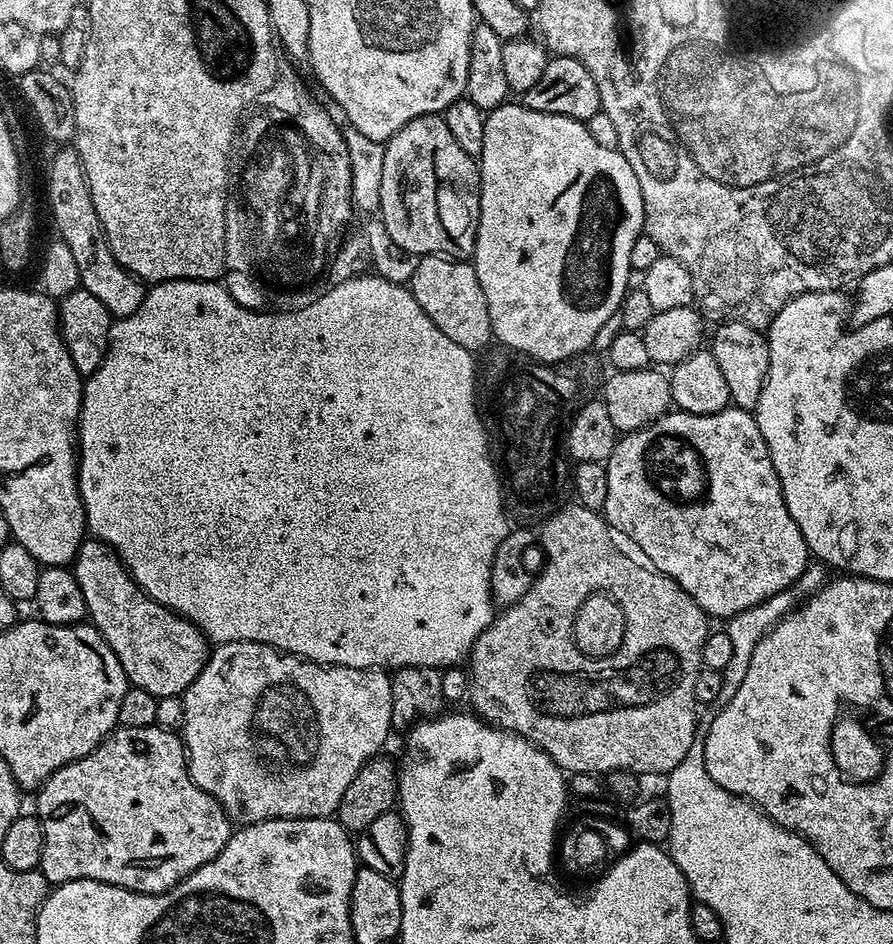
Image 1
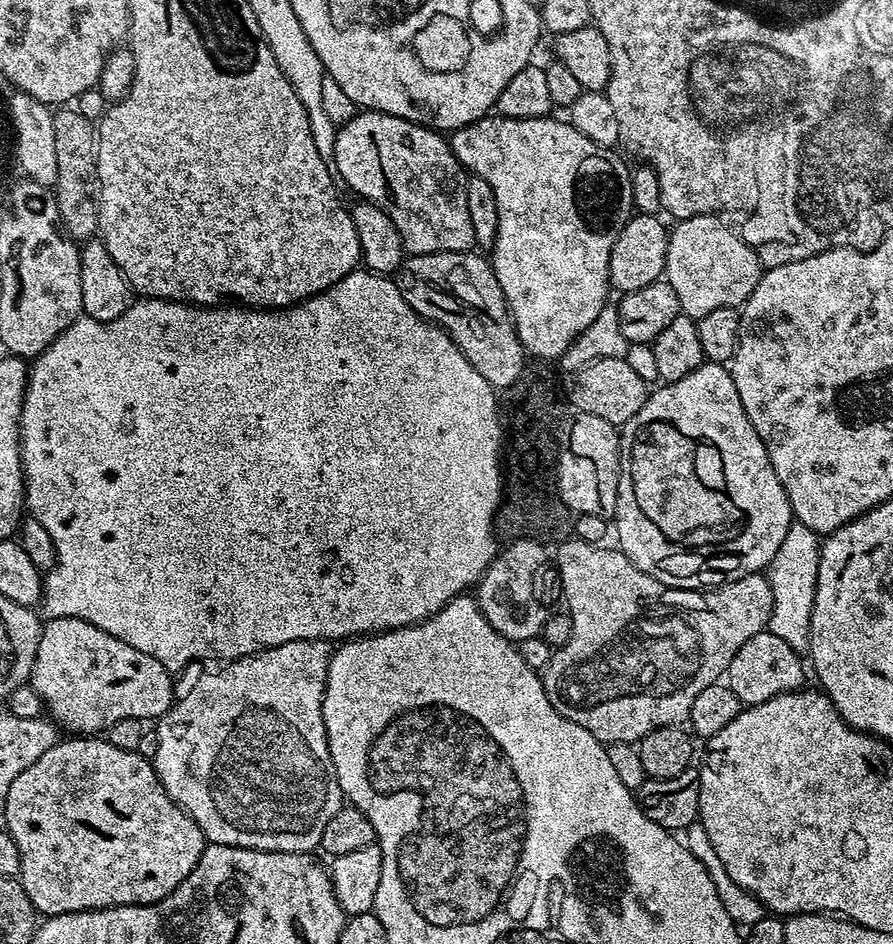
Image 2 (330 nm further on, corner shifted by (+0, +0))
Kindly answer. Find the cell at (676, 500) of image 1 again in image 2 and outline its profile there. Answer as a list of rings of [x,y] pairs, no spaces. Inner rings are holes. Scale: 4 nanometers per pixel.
[[[705,362],[698,366],[698,370],[686,374],[686,378],[661,383],[649,395],[642,410],[638,410],[638,414],[634,414],[634,418],[627,420],[619,429],[619,434],[620,477],[614,517],[614,536],[620,539],[618,541],[620,551],[626,554],[626,558],[630,558],[630,562],[634,562],[634,566],[638,566],[638,570],[650,574],[650,578],[671,588],[711,590],[755,572],[763,573],[767,569],[794,521],[792,507],[782,490],[782,482],[778,482],[778,474],[774,474],[774,466],[770,466],[770,458],[762,438],[758,438],[750,418],[746,418],[746,410],[742,410],[742,398],[738,398],[738,386],[734,386],[731,371],[723,363]]]

